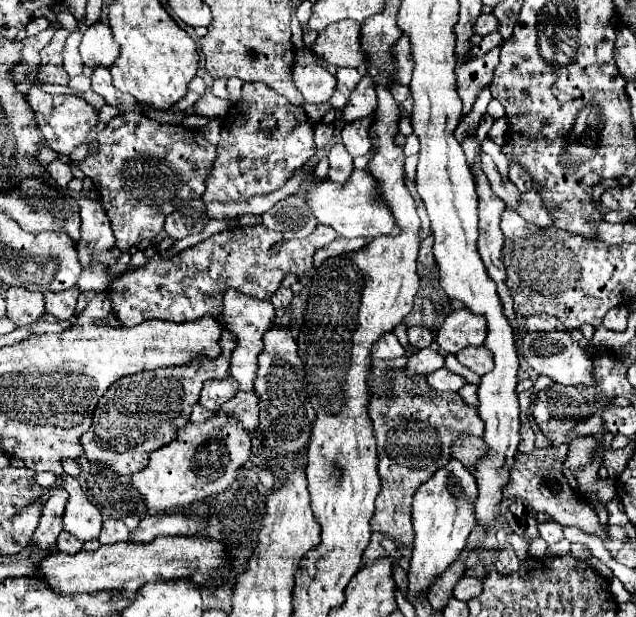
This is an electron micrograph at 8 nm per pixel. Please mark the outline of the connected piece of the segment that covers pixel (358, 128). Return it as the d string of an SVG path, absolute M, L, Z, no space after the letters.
M363 117L359 121L343 125L341 137L343 137L343 143L345 143L347 151L351 153L351 157L365 155L371 149L369 137L367 137L367 129L369 127L371 127L371 117Z

